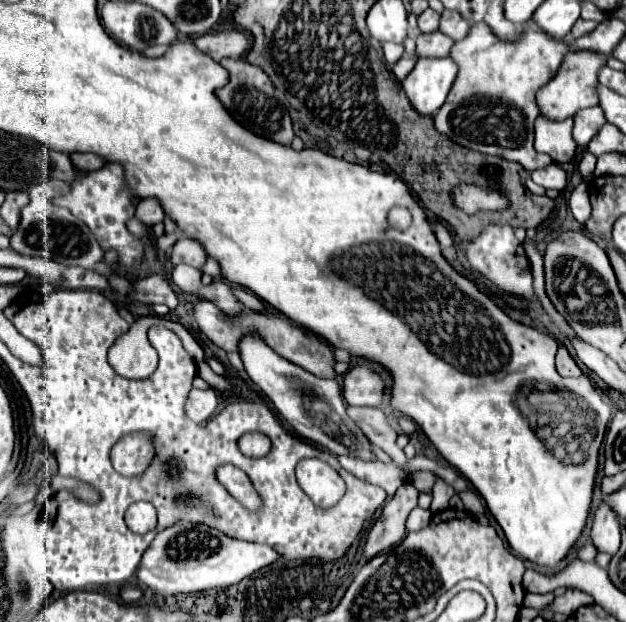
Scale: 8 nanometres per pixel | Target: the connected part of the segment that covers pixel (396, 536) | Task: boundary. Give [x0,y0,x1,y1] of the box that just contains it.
[369,483,419,559]

